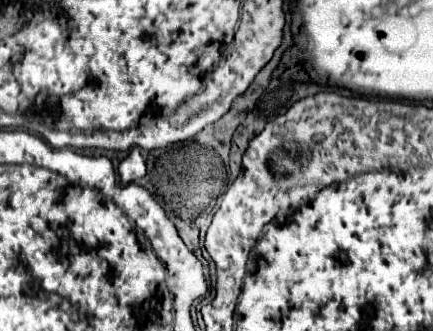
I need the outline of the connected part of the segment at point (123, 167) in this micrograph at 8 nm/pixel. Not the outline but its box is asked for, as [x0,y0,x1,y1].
[119,148,145,184]

